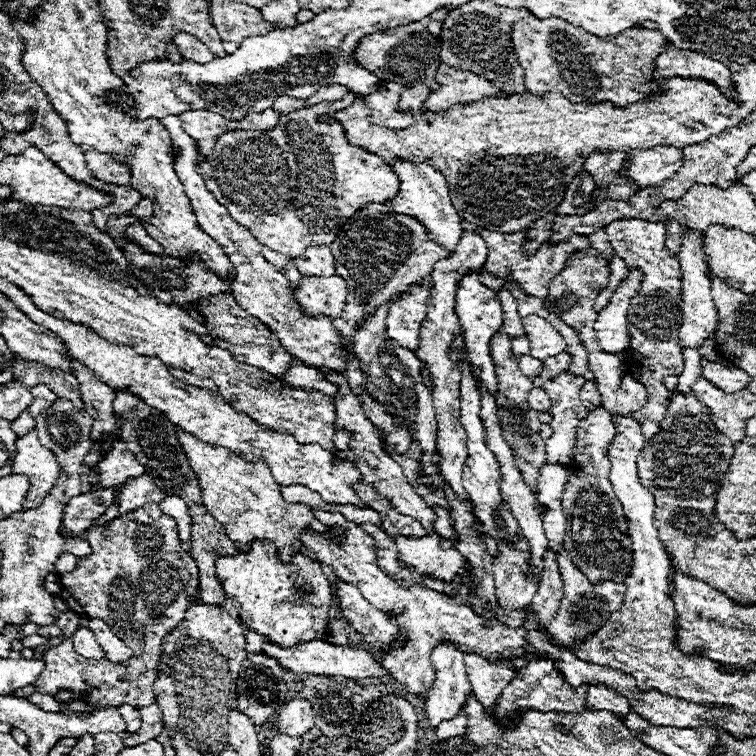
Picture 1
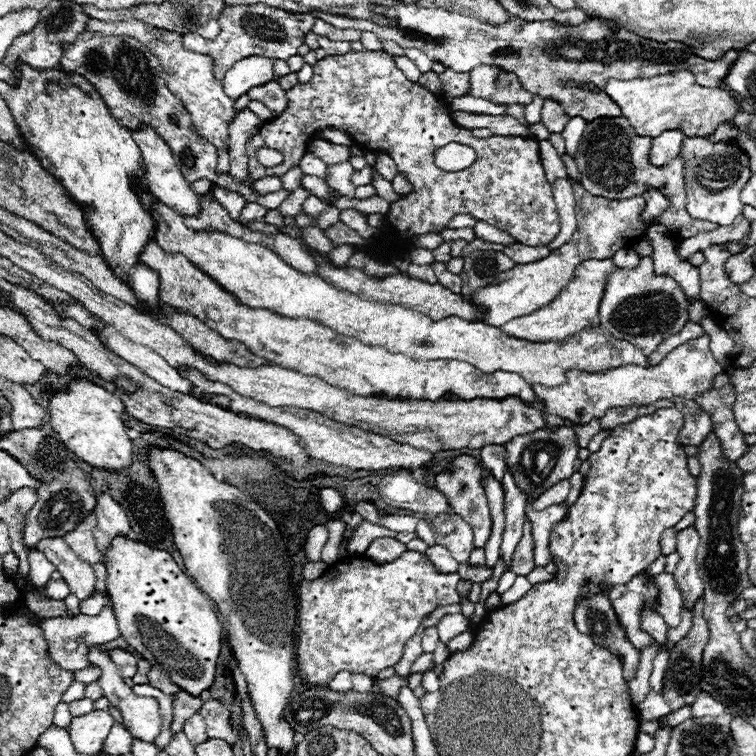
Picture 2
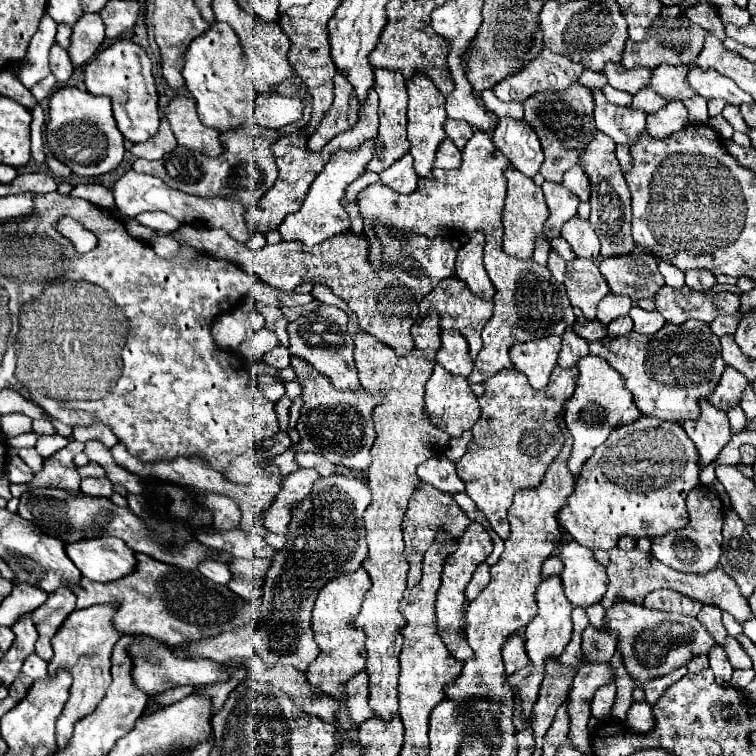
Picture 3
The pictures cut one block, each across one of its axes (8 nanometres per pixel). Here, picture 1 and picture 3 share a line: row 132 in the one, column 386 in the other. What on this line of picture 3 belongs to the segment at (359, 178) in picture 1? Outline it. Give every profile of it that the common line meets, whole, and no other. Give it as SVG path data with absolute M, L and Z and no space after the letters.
M378 220L374 222L374 232L384 250L382 268L374 268L368 262L370 242L366 240L366 236L358 236L352 230L324 241L312 251L299 248L299 241L282 241L266 245L260 250L250 250L244 248L246 244L232 240L224 230L194 228L184 224L176 232L172 232L172 236L180 242L190 244L196 250L204 250L206 254L232 260L234 264L254 272L260 280L254 284L250 296L254 296L262 304L272 304L278 308L308 304L310 300L314 300L311 293L298 294L284 290L294 290L302 280L310 280L314 284L326 282L326 286L352 308L352 312L360 320L360 326L368 334L390 346L394 352L398 352L398 356L406 356L414 348L410 328L418 318L418 304L442 278L454 276L454 260L462 242L456 240L454 244L450 238L444 236L428 238L416 232L392 230Z

